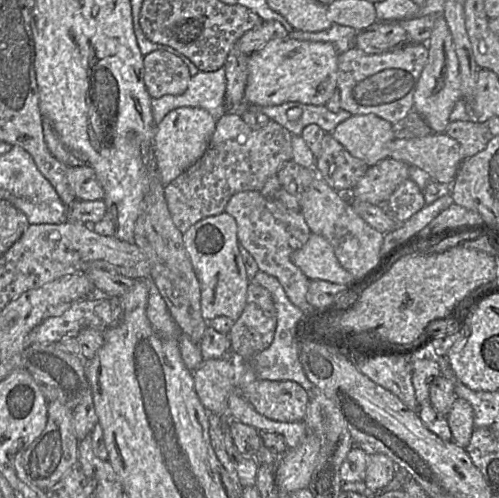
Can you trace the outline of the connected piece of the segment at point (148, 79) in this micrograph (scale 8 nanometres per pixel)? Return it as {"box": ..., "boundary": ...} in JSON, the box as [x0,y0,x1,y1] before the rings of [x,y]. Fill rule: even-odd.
{"box":[143,50,191,99],"boundary":[[[165,50],[143,56],[144,84],[152,99],[167,94],[181,94],[188,87],[191,73],[186,63]]]}

